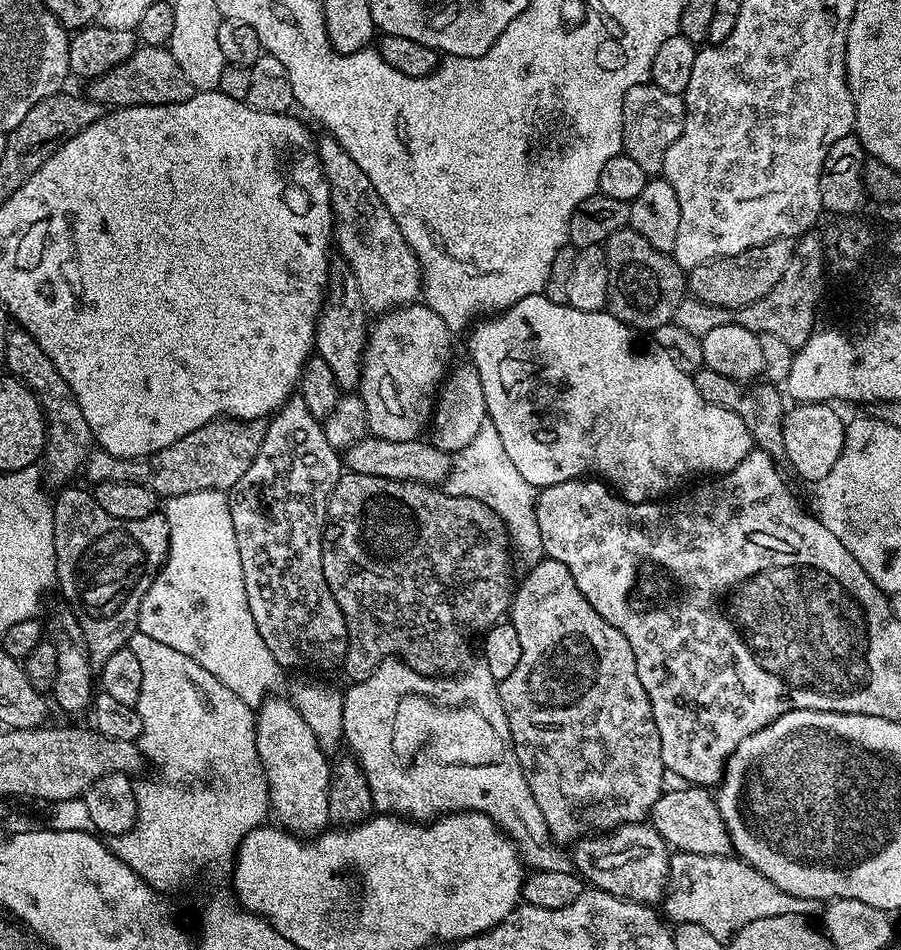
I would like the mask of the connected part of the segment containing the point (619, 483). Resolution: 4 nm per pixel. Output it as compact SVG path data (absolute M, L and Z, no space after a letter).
M541 294L522 298L522 302L514 302L514 306L505 308L503 312L497 312L473 323L467 336L468 352L472 355L469 356L470 363L478 370L478 378L482 378L482 394L486 394L487 419L494 426L494 430L498 430L498 438L502 438L502 446L506 449L510 462L514 462L514 466L522 473L522 478L526 478L526 482L530 482L538 490L549 488L558 482L595 474L599 479L614 486L615 491L622 494L628 503L647 504L675 493L675 488L691 476L715 478L721 472L734 470L734 466L738 466L738 462L742 462L742 458L746 458L746 454L753 451L750 430L746 430L746 422L742 422L742 418L738 418L736 412L706 402L706 398L698 394L692 376L674 366L670 354L666 354L662 346L639 340L644 338L637 335L633 329L627 328L618 318L611 316L607 310L578 310L571 308L568 303L550 302Z

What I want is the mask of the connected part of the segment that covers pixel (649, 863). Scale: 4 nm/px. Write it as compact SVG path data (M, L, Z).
M651 823L624 824L621 828L589 834L575 841L570 855L575 871L592 888L601 888L604 892L649 906L659 905L664 899L670 870L670 849Z

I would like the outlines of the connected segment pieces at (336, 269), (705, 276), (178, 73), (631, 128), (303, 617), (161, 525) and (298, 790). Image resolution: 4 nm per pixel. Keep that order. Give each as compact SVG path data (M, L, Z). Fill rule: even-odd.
M336 258L328 265L328 287L324 306L316 320L315 353L323 357L326 366L334 370L341 390L356 390L360 386L360 370L364 363L364 348L368 344L370 316L362 302L362 290L354 282L354 274L344 259Z
M793 237L774 238L774 242L766 242L762 246L754 246L742 254L720 256L705 264L687 269L686 288L696 299L713 304L719 308L735 310L758 302L758 298L766 298L782 274L786 274L786 266L790 266L790 258L794 258L797 241Z
M137 47L135 54L126 63L114 66L89 84L92 85L86 89L88 99L116 108L126 108L130 104L177 104L186 102L198 91L190 78L186 78L182 66L178 66L174 54L167 47Z
M651 82L630 86L630 90L626 90L622 106L623 155L634 158L634 162L638 162L644 172L663 173L666 150L678 142L678 134L682 134L683 125L683 96L666 94L666 90Z
M299 394L289 396L267 421L262 446L250 470L234 482L227 493L230 518L234 522L234 538L238 542L238 554L242 562L242 582L246 586L246 602L266 642L266 650L274 654L281 669L288 668L336 668L346 658L348 631L346 618L326 586L326 574L322 574L322 542L324 525L328 522L328 499L342 475L342 456L330 442L326 442L324 425L310 414L310 406Z
M76 486L61 487L59 489L59 491L57 491L60 493L58 493L57 496L54 496L54 503L52 506L52 513L54 514L54 554L56 555L56 580L58 581L58 588L74 588L74 584L76 584L76 586L78 586L78 588L80 588L80 594L82 594L82 584L98 584L98 580L102 580L102 582L104 582L104 584L106 584L106 580L108 580L108 582L110 582L110 580L112 580L112 578L116 578L116 576L134 576L134 580L136 580L136 578L138 578L138 580L140 580L140 578L142 578L142 582L138 582L138 590L136 590L136 594L134 594L134 596L132 596L132 598L130 598L130 600L128 600L128 604L126 604L126 608L124 608L124 610L122 610L122 612L130 612L130 618L132 618L132 612L140 612L140 604L138 603L138 598L143 598L144 595L146 594L146 590L150 590L150 586L154 582L154 578L160 572L160 568L161 568L161 566L163 566L165 560L168 559L168 543L170 542L170 526L168 525L168 519L166 519L166 517L164 516L163 511L160 511L160 510L158 510L156 513L154 513L153 516L147 516L146 518L142 518L141 520L123 520L122 518L114 518L114 514L106 514L106 510L102 510L102 506L98 506L98 502L96 501L95 495L93 495L93 493L91 491L89 491L89 489L87 487L84 487L85 489L84 488L72 488L72 487L76 487ZM140 562L144 562L144 564L142 564L142 568L144 568L144 570L136 570L136 568L138 568L138 564L140 564ZM132 564L134 564L134 566L136 566L136 568L134 568L134 570L128 570L128 568L130 568L130 566L132 566Z
M272 694L265 698L260 707L255 709L256 713L256 749L258 750L258 758L260 764L264 768L264 777L268 780L268 798L270 801L271 811L274 816L277 816L279 823L283 825L287 831L301 837L301 838L312 838L317 834L325 831L329 827L330 821L328 819L328 783L330 782L330 760L329 757L322 751L318 746L318 738L314 738L314 734L310 731L310 726L306 726L306 722L302 718L302 714L297 710L294 705L291 704L289 699L284 697L284 700L280 694Z

